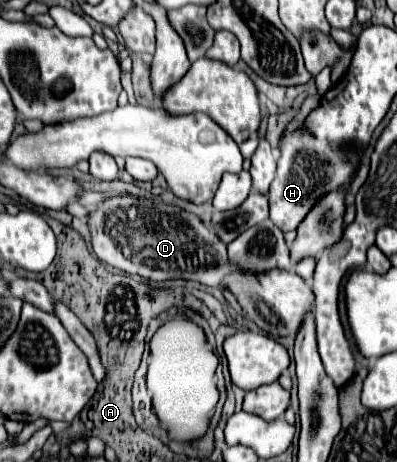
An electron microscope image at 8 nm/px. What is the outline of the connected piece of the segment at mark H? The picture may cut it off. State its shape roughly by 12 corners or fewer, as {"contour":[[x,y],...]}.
{"contour":[[305,131],[279,139],[271,221],[295,231],[321,195],[349,185],[361,151]]}

